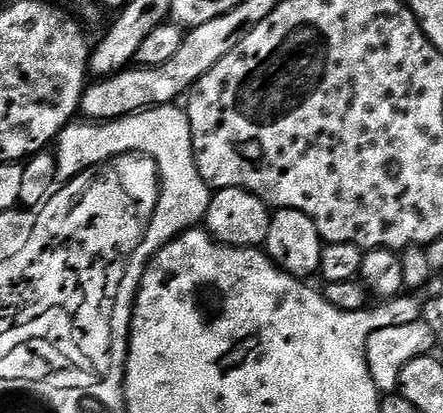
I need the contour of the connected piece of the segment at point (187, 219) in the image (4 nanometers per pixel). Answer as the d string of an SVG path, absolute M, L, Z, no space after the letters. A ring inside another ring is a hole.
M174 104L158 105L155 109L145 109L142 113L134 113L116 121L82 123L83 125L70 123L64 127L67 132L67 141L58 137L55 141L54 155L57 159L59 181L64 181L69 175L78 175L81 167L89 167L93 161L115 157L117 151L121 151L125 147L153 153L155 157L159 157L159 163L163 167L165 191L163 191L163 201L161 201L159 213L155 217L155 223L149 231L147 241L143 243L143 247L137 251L137 255L133 257L133 261L129 265L127 279L121 285L119 299L115 305L117 325L123 323L125 333L131 333L131 310L135 308L135 296L151 258L180 233L196 228L206 218L213 196L213 190L205 183L205 179L201 179L201 175L197 171L193 139L191 138L191 124L186 112L182 108L175 108L179 107Z

